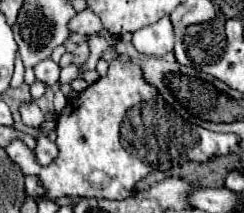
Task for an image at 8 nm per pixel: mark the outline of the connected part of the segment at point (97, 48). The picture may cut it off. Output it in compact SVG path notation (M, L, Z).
M90 37L90 41L88 41L88 45L90 45L90 57L88 57L88 61L86 63L82 63L80 65L80 73L86 73L86 71L92 71L94 67L96 67L96 61L102 57L102 53L108 49L108 47L112 47L112 45L116 45L116 39L102 39L102 37Z

